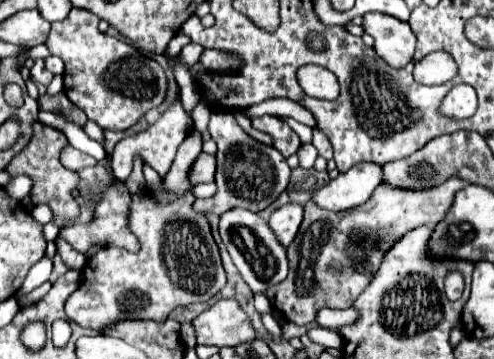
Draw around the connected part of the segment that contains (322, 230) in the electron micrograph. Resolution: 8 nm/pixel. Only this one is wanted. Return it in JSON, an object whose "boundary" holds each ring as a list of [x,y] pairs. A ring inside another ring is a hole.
{"boundary":[[[449,178],[425,190],[407,190],[383,182],[367,204],[341,212],[331,212],[319,208],[315,202],[307,202],[299,234],[287,248],[289,276],[267,290],[271,306],[279,310],[285,320],[299,326],[313,324],[321,308],[351,308],[395,242],[411,228],[441,222],[453,206],[455,194],[467,186],[469,182],[461,178]]]}

